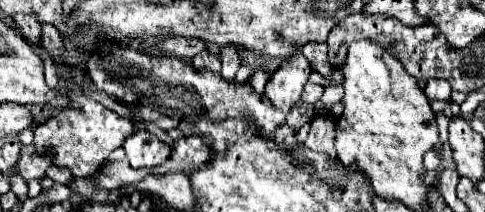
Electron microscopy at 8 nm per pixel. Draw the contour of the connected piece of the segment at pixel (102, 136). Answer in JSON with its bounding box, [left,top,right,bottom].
[34,93,134,177]

